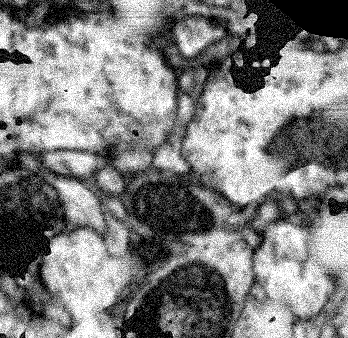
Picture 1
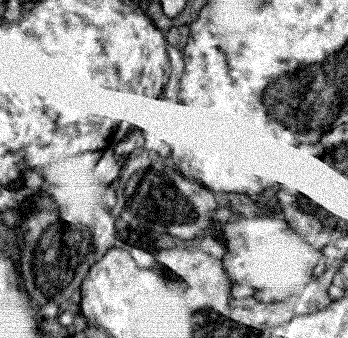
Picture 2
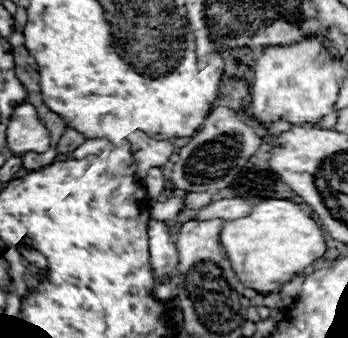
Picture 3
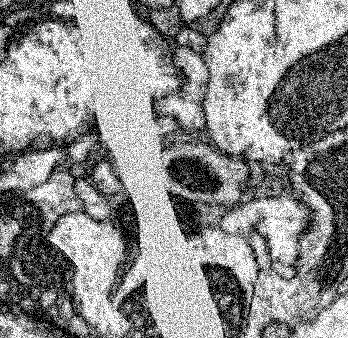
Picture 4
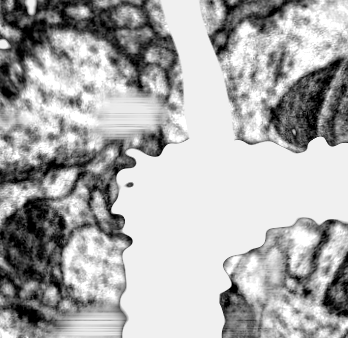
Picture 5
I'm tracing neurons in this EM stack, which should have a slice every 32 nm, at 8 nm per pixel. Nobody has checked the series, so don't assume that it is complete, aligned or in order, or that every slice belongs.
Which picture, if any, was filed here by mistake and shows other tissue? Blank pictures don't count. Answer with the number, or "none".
none

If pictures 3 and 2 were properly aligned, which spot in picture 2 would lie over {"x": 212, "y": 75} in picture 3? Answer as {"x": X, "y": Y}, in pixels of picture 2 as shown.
{"x": 239, "y": 185}

